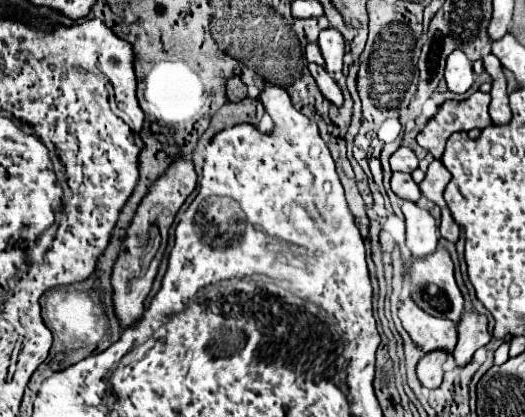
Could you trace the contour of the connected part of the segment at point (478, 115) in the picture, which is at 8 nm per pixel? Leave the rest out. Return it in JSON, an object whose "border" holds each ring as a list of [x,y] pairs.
{"border":[[[482,91],[472,93],[464,101],[446,101],[418,133],[418,145],[440,159],[444,153],[444,143],[454,131],[470,131],[474,127],[484,129],[490,125],[488,103],[490,95]]]}

